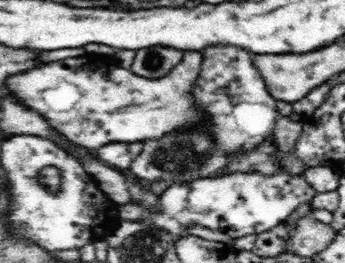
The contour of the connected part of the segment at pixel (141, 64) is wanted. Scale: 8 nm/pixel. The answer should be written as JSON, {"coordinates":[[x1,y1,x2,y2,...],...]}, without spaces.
{"coordinates":[[153,45,135,49,136,57,131,63,130,72,147,79,165,77,181,60,185,51,181,49]]}

